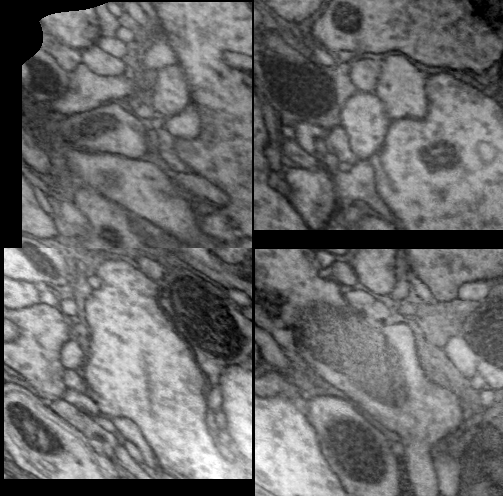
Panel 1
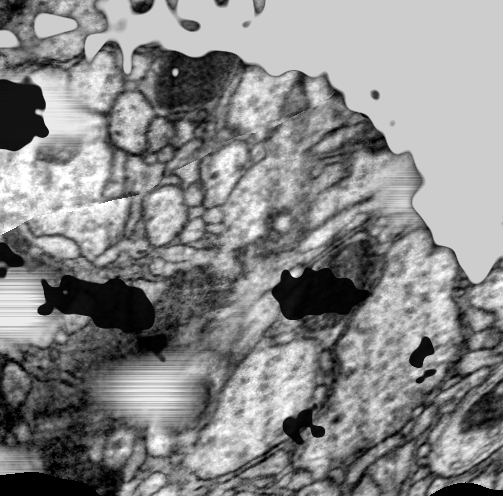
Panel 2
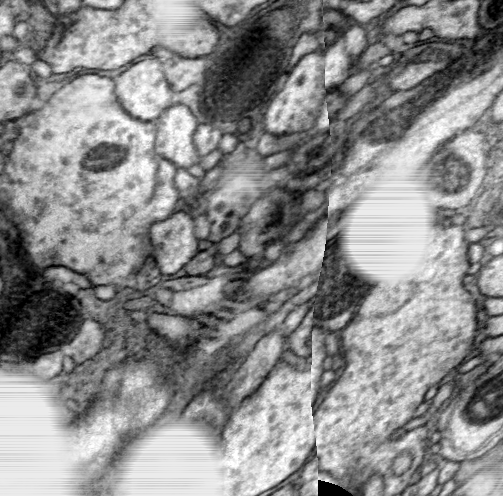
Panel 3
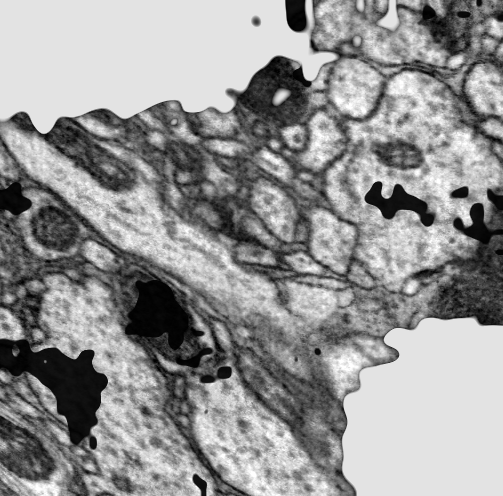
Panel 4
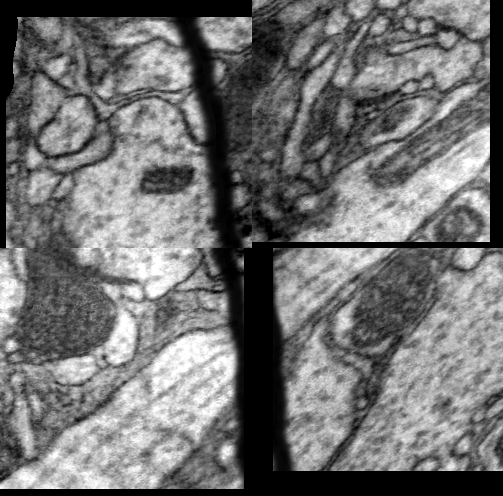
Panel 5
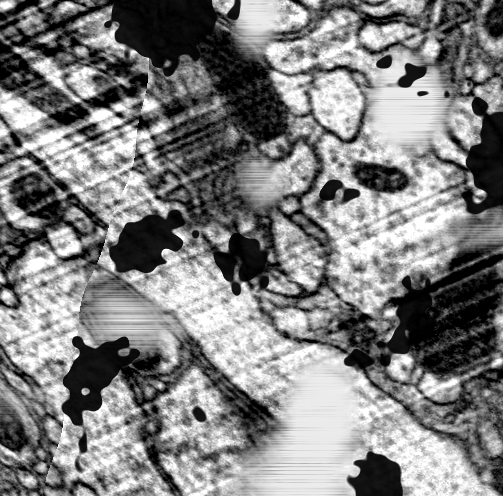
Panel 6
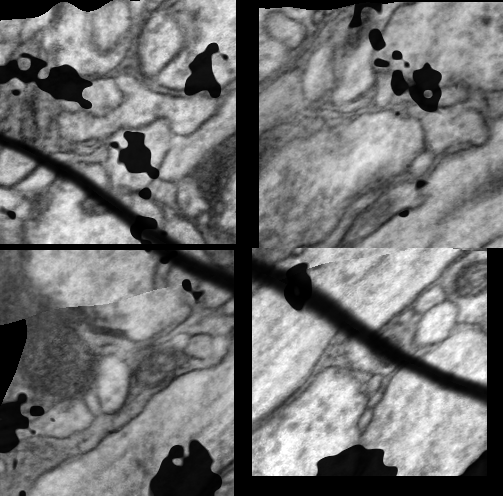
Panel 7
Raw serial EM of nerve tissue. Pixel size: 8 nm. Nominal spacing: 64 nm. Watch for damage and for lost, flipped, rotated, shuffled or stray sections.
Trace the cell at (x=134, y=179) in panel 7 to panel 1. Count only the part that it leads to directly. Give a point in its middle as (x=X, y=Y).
(x=401, y=88)

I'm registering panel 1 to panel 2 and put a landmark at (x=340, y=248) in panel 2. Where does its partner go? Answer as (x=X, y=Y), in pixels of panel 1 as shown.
(x=197, y=281)

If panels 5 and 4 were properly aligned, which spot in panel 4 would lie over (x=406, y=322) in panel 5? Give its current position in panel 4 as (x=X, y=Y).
(x=143, y=341)

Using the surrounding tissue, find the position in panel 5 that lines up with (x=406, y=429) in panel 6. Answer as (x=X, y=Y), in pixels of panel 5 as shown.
(x=109, y=410)

